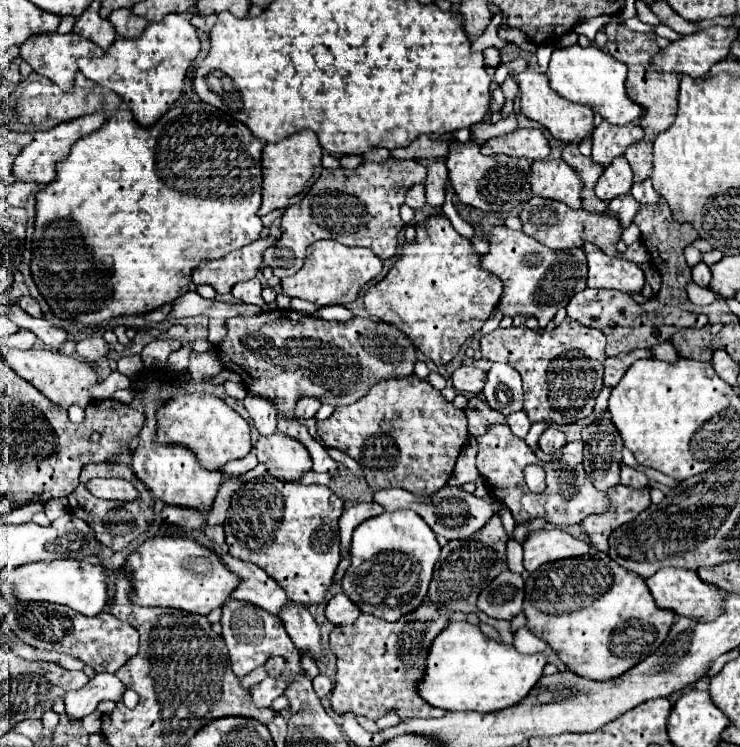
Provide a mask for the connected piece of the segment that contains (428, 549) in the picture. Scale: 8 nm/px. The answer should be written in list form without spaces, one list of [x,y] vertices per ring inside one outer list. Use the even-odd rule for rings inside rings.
[[[383,512],[355,528],[351,540],[351,566],[343,578],[343,590],[361,612],[369,612],[389,622],[399,620],[421,604],[439,554],[441,546],[433,530],[417,512]]]

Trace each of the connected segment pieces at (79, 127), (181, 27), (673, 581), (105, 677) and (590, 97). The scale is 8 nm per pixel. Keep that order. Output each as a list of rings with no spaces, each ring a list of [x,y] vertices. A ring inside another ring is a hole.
[[[97,112],[97,114],[87,114],[87,116],[79,116],[71,122],[63,122],[57,124],[55,128],[47,130],[47,132],[37,132],[33,142],[23,148],[23,152],[17,156],[15,160],[15,168],[13,168],[13,176],[15,180],[23,180],[23,182],[39,182],[39,184],[49,184],[55,180],[55,164],[61,162],[67,154],[69,148],[75,140],[79,140],[81,136],[87,136],[91,132],[95,132],[97,128],[101,128],[101,124],[105,122],[105,114]]]
[[[167,14],[159,22],[149,22],[143,36],[135,40],[117,38],[101,58],[79,58],[79,70],[85,78],[117,92],[131,108],[135,120],[153,126],[181,96],[183,78],[191,60],[199,54],[199,38],[195,26],[181,14]]]
[[[663,568],[655,572],[655,576],[649,576],[645,582],[659,608],[669,608],[681,616],[699,620],[713,620],[721,610],[721,600],[723,600],[721,590],[715,588],[713,584],[699,580],[699,574],[689,572],[687,568]]]
[[[95,674],[83,688],[65,694],[65,708],[67,714],[81,720],[83,716],[91,714],[99,702],[115,700],[119,702],[127,686],[115,674]]]
[[[571,46],[563,50],[553,50],[551,62],[549,62],[549,84],[551,88],[579,104],[587,104],[593,112],[601,114],[607,122],[611,124],[627,124],[627,122],[639,122],[643,116],[643,106],[635,104],[627,92],[625,92],[625,76],[627,76],[627,66],[613,56],[601,52],[597,46]]]

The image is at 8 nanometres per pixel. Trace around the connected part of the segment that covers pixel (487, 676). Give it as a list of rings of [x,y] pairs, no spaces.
[[[451,622],[431,644],[427,674],[419,684],[419,694],[443,710],[493,712],[509,708],[527,696],[535,680],[543,676],[547,656],[543,652],[521,654],[513,644],[485,636],[475,624]]]

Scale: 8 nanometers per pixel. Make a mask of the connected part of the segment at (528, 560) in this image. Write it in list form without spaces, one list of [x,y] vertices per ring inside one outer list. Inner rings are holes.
[[[563,528],[535,530],[535,532],[529,532],[523,544],[523,550],[525,550],[523,566],[527,572],[533,572],[535,568],[553,560],[561,560],[569,556],[583,556],[589,552],[589,548],[591,548],[589,542],[571,536]]]

